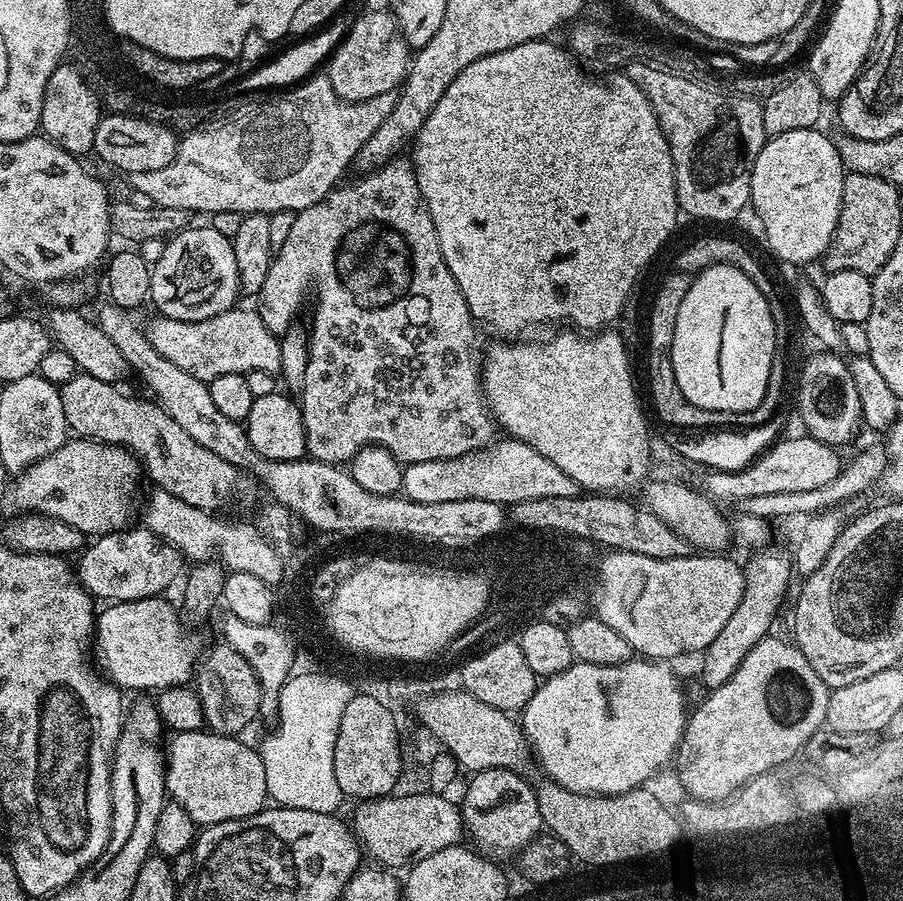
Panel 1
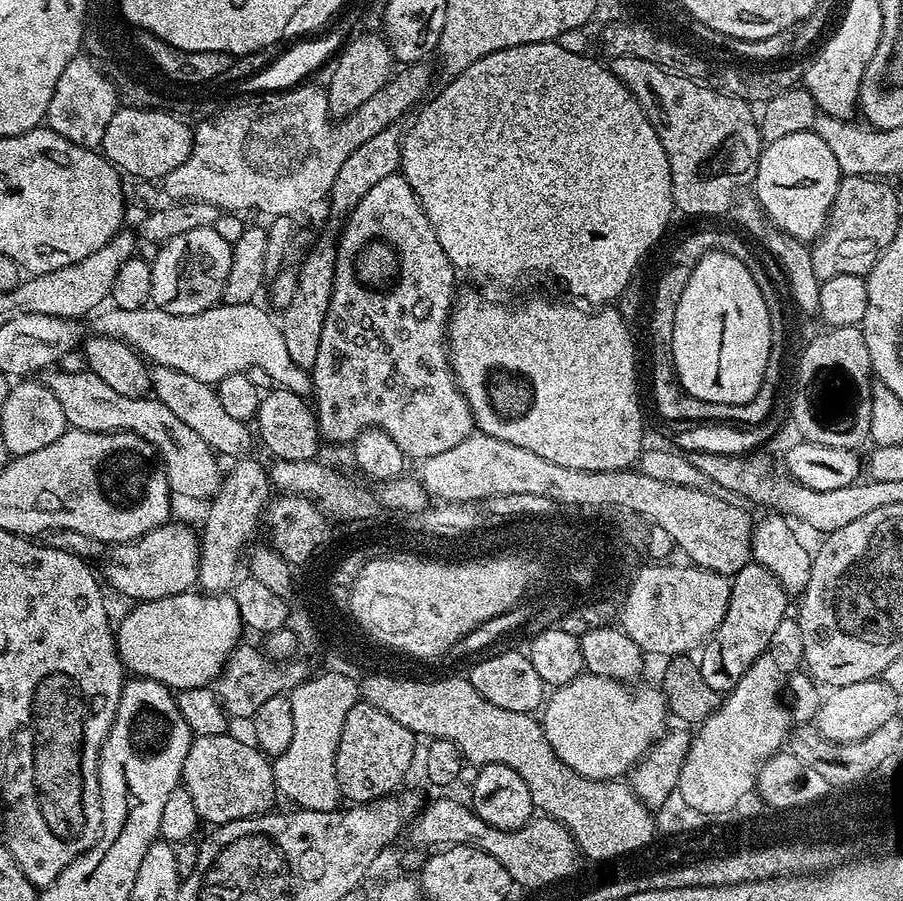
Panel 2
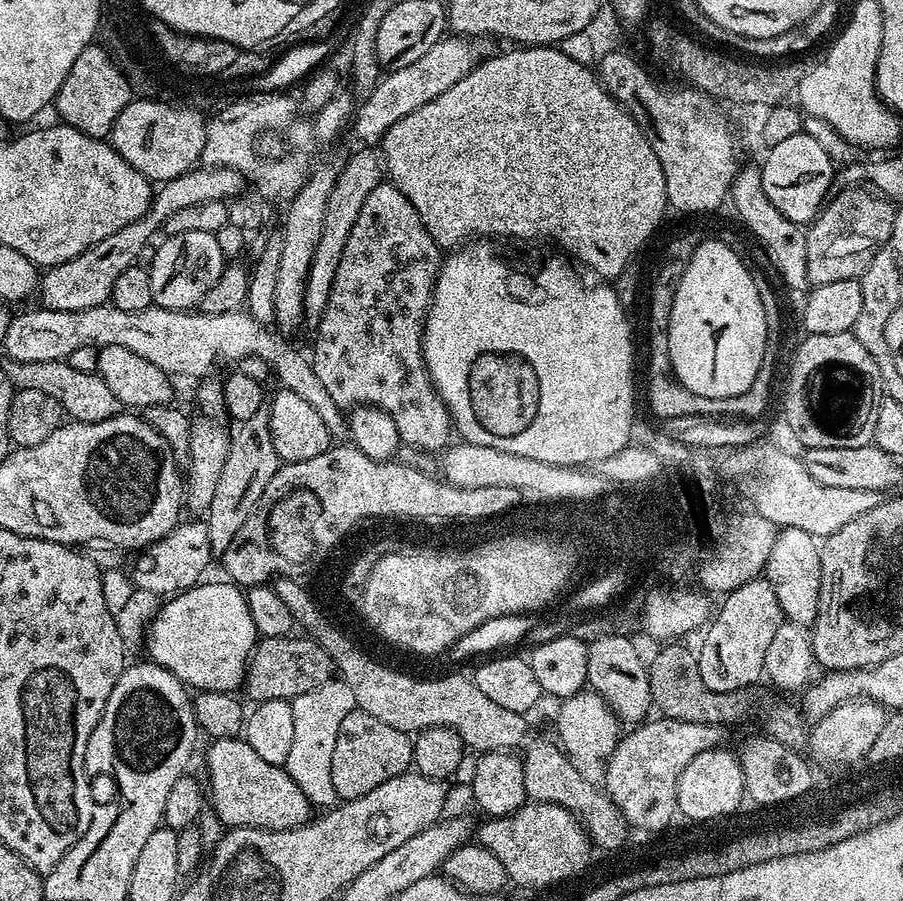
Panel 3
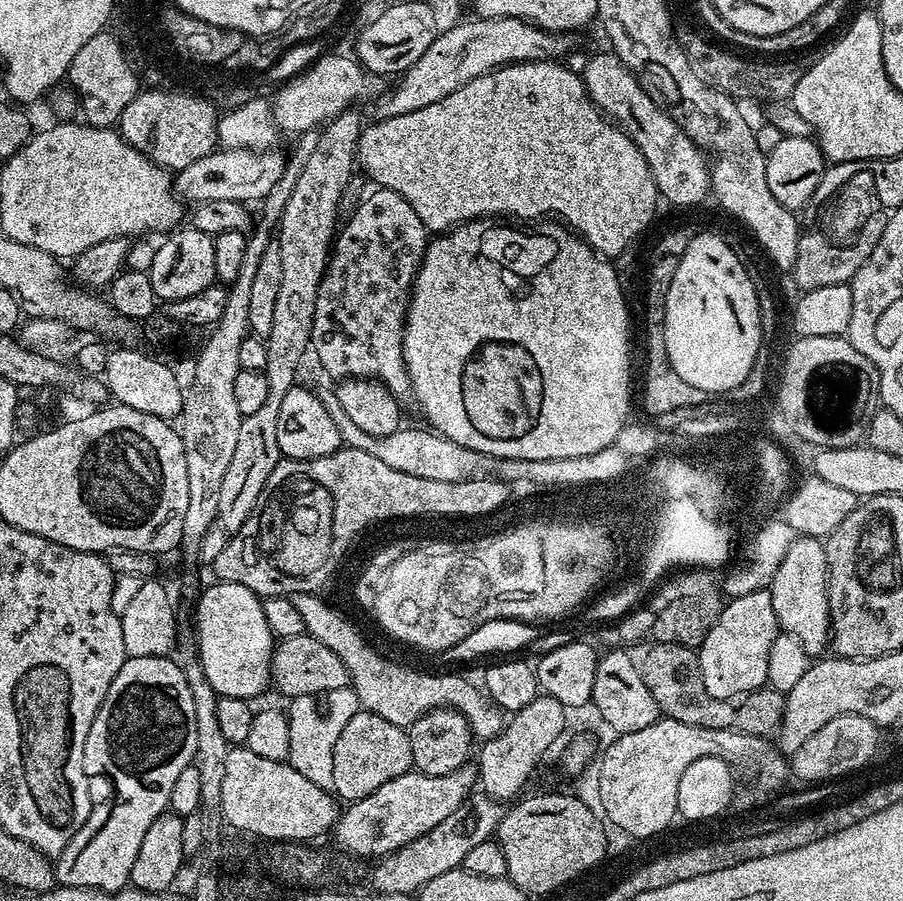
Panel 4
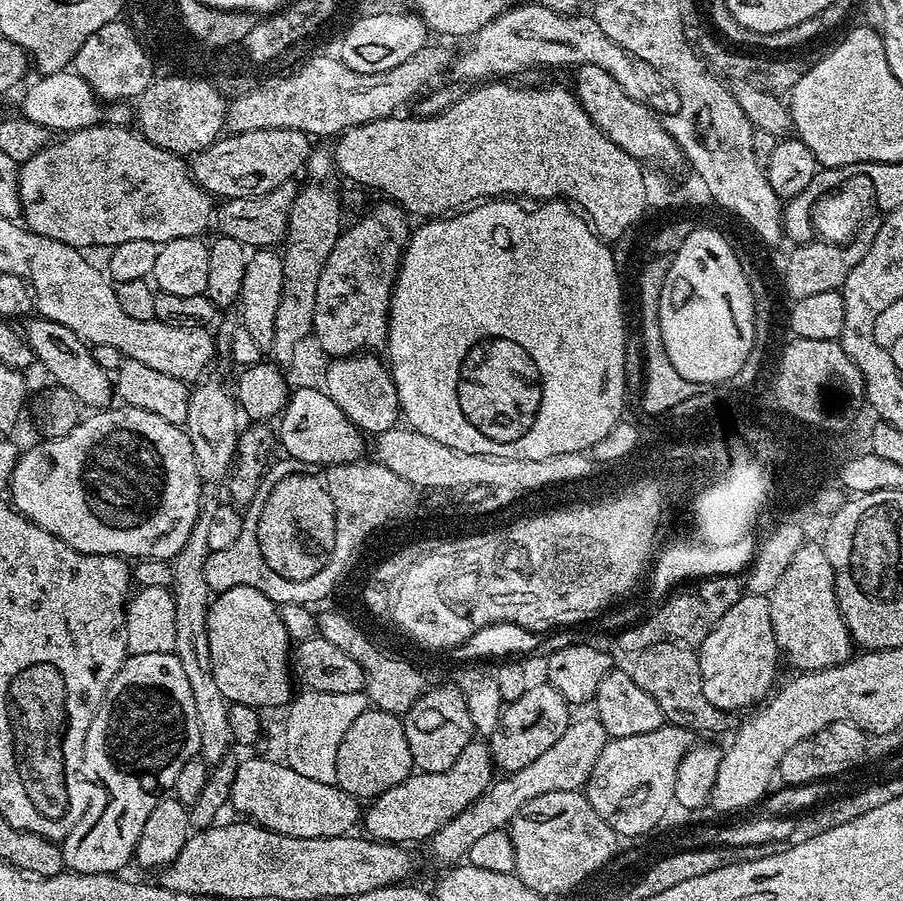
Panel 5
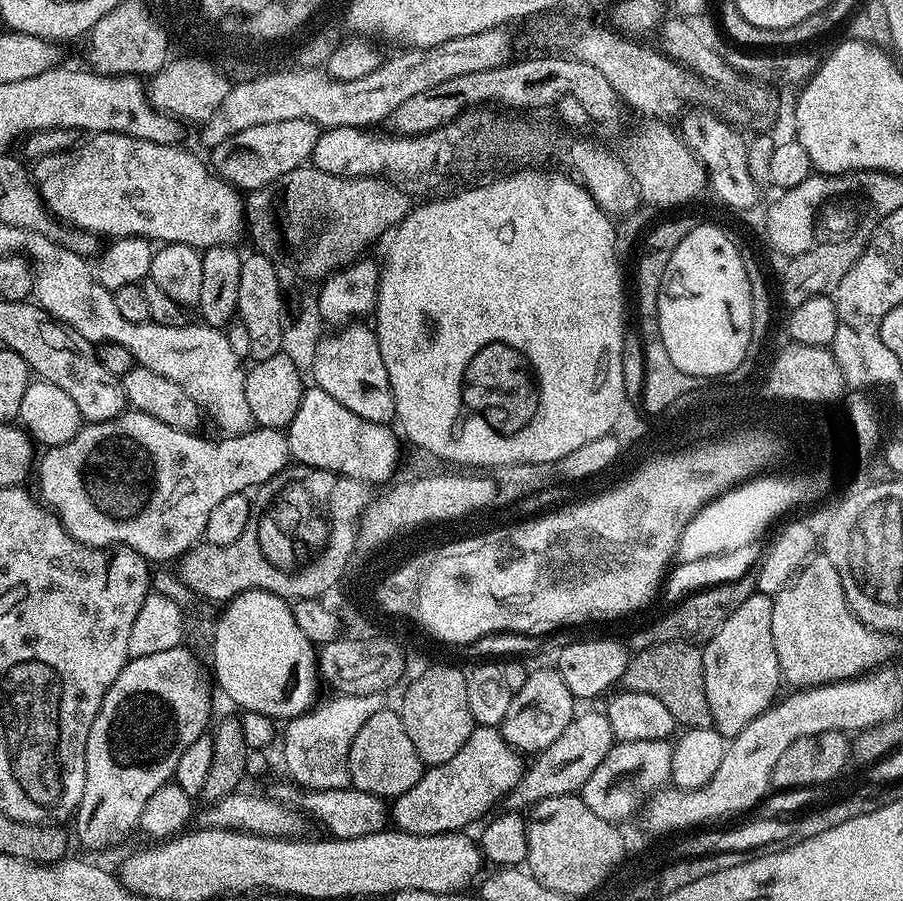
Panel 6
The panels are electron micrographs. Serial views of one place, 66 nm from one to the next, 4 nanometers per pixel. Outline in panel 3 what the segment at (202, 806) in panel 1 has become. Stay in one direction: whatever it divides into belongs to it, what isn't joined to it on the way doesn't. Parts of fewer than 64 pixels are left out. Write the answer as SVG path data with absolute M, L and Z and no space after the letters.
M244 738L235 740L212 740L208 748L208 784L206 780L206 788L210 793L210 805L217 812L218 818L222 824L228 828L269 828L270 830L286 830L287 828L297 828L303 824L307 824L314 816L314 805L308 800L306 794L302 792L298 786L298 782L294 782L294 778L290 778L287 767L271 765L265 759L253 750Z

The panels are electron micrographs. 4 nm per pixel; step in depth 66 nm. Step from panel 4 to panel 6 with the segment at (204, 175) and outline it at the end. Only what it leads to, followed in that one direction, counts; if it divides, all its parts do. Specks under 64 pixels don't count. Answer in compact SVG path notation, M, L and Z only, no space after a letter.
M306 118L252 126L211 149L210 164L217 176L237 190L268 188L290 174L290 170L303 167L311 159L321 131L319 125Z

